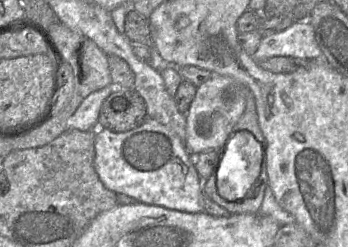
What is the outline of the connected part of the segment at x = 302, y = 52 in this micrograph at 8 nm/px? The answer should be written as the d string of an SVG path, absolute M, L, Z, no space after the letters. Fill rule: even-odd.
M307 19L295 21L287 29L262 38L252 57L260 62L275 56L300 59L315 59L322 56L315 31Z

